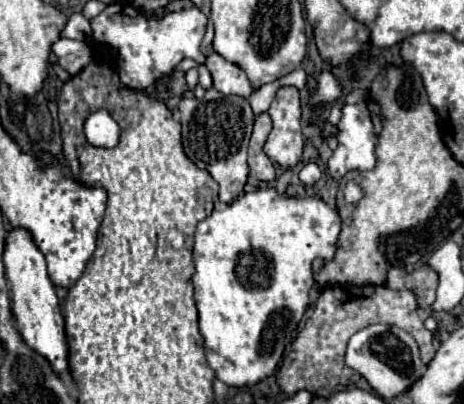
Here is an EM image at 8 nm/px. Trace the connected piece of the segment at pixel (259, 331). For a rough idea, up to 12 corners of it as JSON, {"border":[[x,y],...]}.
{"border":[[275,189],[195,229],[217,379],[271,377],[339,215]]}

